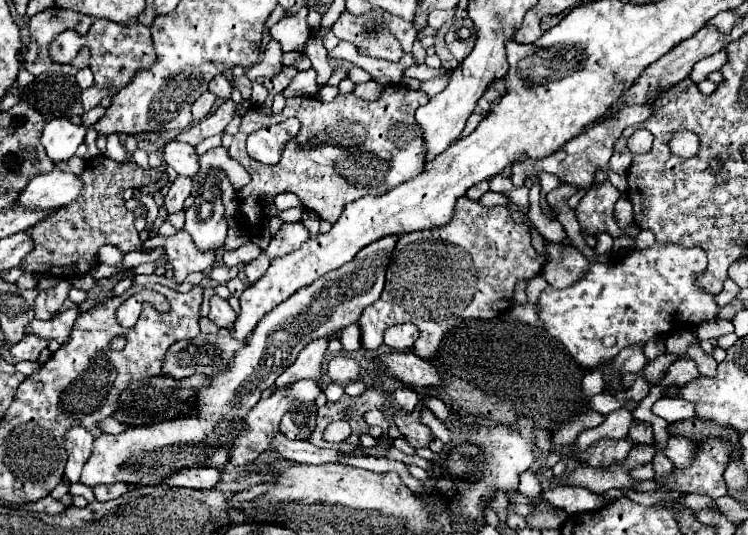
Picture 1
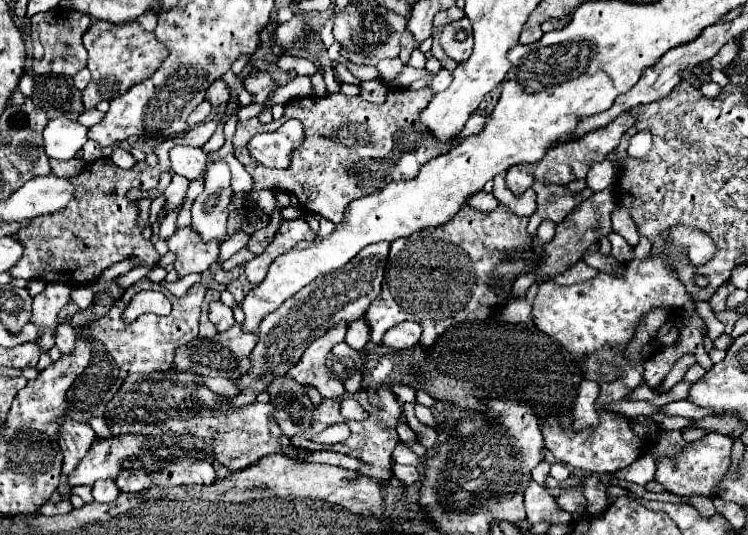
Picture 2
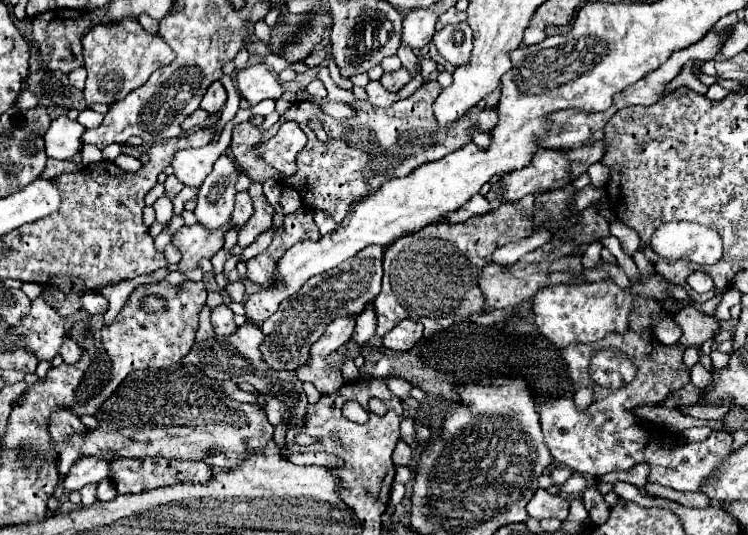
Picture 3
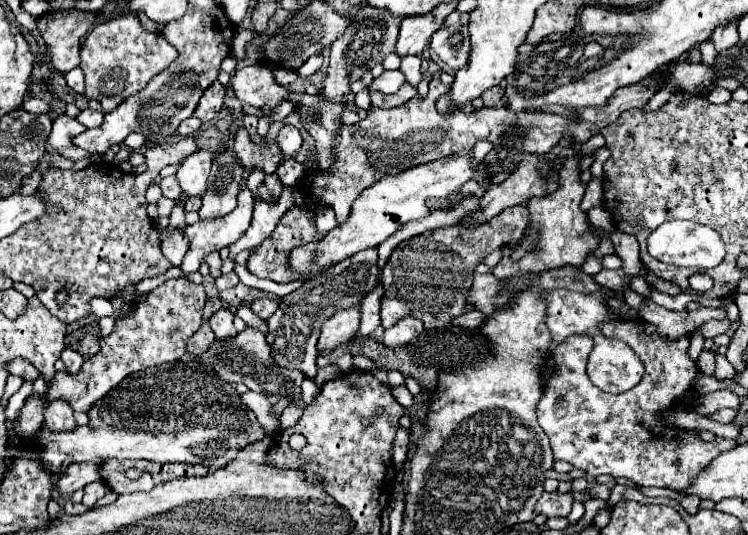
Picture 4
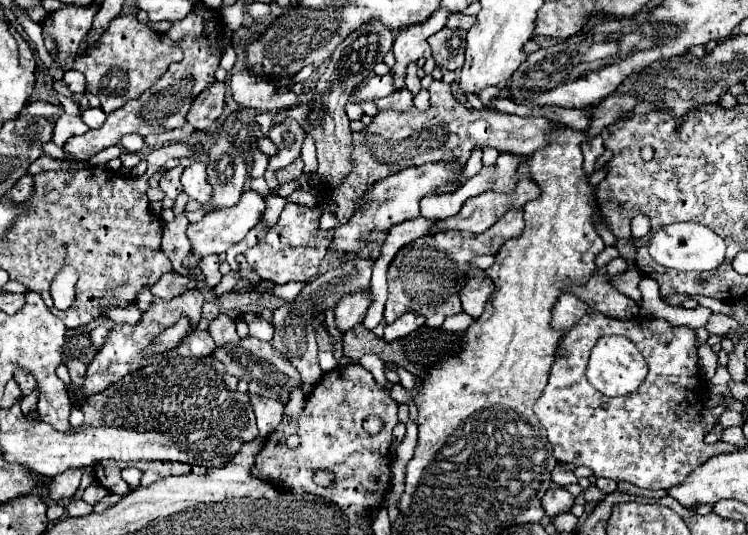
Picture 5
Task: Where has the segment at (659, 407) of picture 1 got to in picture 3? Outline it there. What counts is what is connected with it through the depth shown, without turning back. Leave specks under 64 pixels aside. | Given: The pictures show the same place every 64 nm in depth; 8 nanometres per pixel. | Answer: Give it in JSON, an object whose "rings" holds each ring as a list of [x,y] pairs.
{"rings":[[[698,404],[698,406],[682,406],[680,410],[682,410],[684,414],[690,414],[690,416],[694,416],[694,418],[724,420],[730,408],[724,408],[724,406],[722,406],[722,408],[714,408],[714,406],[702,406],[702,404]]]}

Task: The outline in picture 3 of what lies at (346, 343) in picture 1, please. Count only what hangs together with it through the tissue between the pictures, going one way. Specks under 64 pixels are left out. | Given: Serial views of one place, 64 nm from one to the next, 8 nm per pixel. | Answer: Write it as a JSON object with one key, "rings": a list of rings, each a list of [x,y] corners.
{"rings":[[[368,304],[368,308],[364,312],[360,312],[360,316],[356,316],[356,330],[352,336],[352,342],[362,346],[368,342],[368,338],[376,332],[376,314],[372,312],[372,304]]]}

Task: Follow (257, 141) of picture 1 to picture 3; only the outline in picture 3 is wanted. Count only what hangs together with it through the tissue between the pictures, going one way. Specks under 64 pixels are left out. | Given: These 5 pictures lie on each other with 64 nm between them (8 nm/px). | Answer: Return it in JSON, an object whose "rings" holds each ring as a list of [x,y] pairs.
{"rings":[[[284,122],[276,136],[258,148],[262,158],[274,166],[282,176],[296,174],[296,154],[304,148],[306,134],[296,122]]]}

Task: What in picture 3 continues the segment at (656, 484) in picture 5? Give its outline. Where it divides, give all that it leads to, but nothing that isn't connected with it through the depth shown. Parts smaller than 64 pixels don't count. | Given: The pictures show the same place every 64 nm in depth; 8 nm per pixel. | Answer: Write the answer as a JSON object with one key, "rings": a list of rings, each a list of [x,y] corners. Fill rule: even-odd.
{"rings":[[[628,328],[624,336],[606,336],[596,344],[568,344],[568,348],[560,348],[562,358],[568,368],[568,378],[572,380],[572,392],[564,392],[564,396],[548,398],[540,406],[540,424],[544,432],[544,442],[548,444],[552,458],[578,474],[590,474],[594,478],[606,472],[626,472],[636,464],[648,464],[650,474],[648,482],[662,484],[680,492],[696,490],[696,486],[710,476],[712,468],[722,460],[722,434],[714,432],[704,442],[682,442],[674,436],[652,436],[642,426],[642,418],[634,414],[638,406],[658,406],[666,400],[674,390],[684,388],[690,382],[690,368],[684,366],[684,346],[672,344],[666,346],[656,340],[652,330],[644,330],[642,334]],[[600,348],[620,348],[626,352],[640,368],[636,380],[630,386],[620,390],[608,390],[596,386],[592,404],[586,410],[578,410],[574,404],[574,394],[578,388],[588,386],[592,382],[588,374],[590,358]]]}

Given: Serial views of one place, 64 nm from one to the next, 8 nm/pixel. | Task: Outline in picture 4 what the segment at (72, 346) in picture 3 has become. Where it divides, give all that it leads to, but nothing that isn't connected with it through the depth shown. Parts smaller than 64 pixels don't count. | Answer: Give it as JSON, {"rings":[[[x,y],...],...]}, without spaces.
{"rings":[[[68,347],[63,350],[60,358],[66,368],[68,368],[68,374],[80,372],[80,368],[82,368],[82,364],[84,364],[84,358],[82,358],[78,352],[74,352],[74,350]]]}

